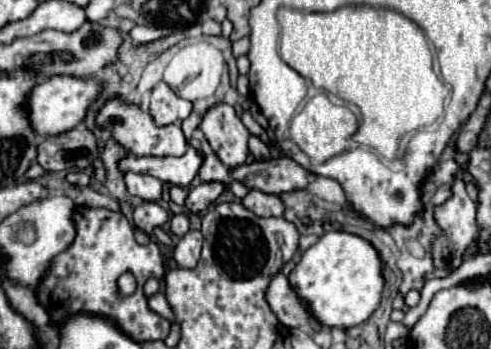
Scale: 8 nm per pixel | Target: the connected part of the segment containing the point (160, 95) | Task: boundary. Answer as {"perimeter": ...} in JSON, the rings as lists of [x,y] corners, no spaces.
{"perimeter":[[[164,81],[158,83],[150,95],[150,113],[156,121],[156,125],[168,125],[178,119],[188,117],[192,111],[192,105],[184,99],[180,99],[170,85]]]}

